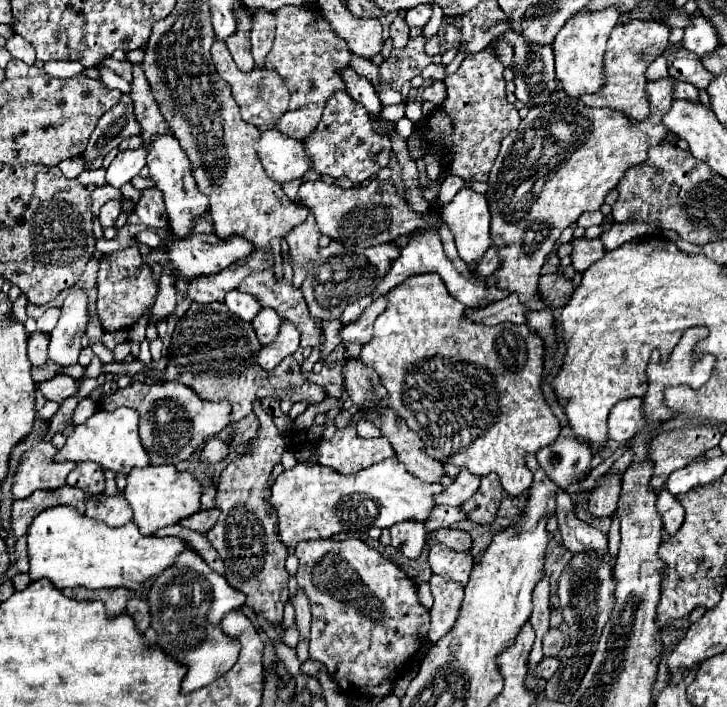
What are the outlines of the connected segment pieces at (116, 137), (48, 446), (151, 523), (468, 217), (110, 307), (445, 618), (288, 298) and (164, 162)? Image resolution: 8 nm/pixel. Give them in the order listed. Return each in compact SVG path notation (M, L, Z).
M123 96L121 102L111 108L111 112L105 112L97 124L97 128L91 134L91 140L83 152L85 170L97 170L103 164L103 158L109 150L117 148L125 138L137 136L139 124L133 114L131 96Z
M41 440L25 454L11 486L15 498L27 498L35 490L57 490L65 484L67 474L75 468L75 464L59 464L53 460L55 454L57 448L47 440Z
M147 466L131 472L127 476L127 488L123 496L133 508L135 524L139 526L143 536L153 536L159 528L177 524L179 520L195 514L201 510L201 482L189 472L177 472L175 466Z
M461 188L453 202L441 208L441 218L453 232L459 258L475 266L491 246L489 206L485 196L471 188Z
M135 242L129 248L107 254L107 258L101 262L97 288L99 288L97 312L101 318L101 326L105 332L119 332L129 330L145 314L145 310L155 304L159 280L153 276L151 268L145 266L145 262L141 260L139 244Z
M433 574L431 578L431 592L435 598L435 604L431 608L431 628L429 628L429 642L437 642L441 636L445 636L459 614L459 606L463 600L463 586L459 582L447 580L443 576Z
M263 270L263 272L255 272L251 276L247 276L241 284L239 284L239 290L241 292L247 292L251 296L255 296L263 306L267 308L273 308L281 318L293 322L299 332L301 332L301 348L323 348L325 344L325 336L323 336L323 330L317 326L317 320L311 318L309 314L309 308L307 308L307 302L303 300L303 292L301 288L295 288L291 282L287 282L285 278L283 280L277 280L275 278L275 272L273 270Z
M167 134L167 136L155 136L151 146L147 148L147 168L149 176L157 182L157 188L163 192L163 200L169 212L169 226L171 232L177 238L189 238L191 230L195 228L195 220L203 218L209 212L209 200L205 194L197 190L195 178L191 174L191 164L187 160L187 154L179 146L179 142Z

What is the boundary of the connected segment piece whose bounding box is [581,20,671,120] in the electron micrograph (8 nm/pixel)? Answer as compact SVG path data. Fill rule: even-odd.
M633 20L629 24L617 24L611 32L611 40L607 46L607 56L605 56L605 78L607 84L601 88L601 92L591 94L591 96L581 96L587 106L599 106L599 108L613 108L625 112L631 120L643 120L649 116L647 108L647 78L645 70L647 66L663 54L663 50L669 46L669 26L653 20Z

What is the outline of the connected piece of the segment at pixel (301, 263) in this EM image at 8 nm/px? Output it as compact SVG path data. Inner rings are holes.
M309 214L303 224L293 228L285 236L285 240L289 244L289 254L291 254L293 284L295 286L301 286L307 268L311 268L315 256L319 254L319 238L321 238L321 232L315 224L313 214Z

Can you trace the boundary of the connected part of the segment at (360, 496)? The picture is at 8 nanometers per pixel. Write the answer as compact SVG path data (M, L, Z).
M397 456L387 458L371 468L363 468L355 476L343 476L339 472L331 472L331 468L323 468L321 464L307 466L299 462L295 468L285 470L277 476L271 488L271 504L279 514L279 536L287 548L295 548L303 540L319 540L331 538L339 532L363 534L369 528L391 528L397 522L415 520L427 522L431 510L437 506L435 496L445 490L441 484L427 484L413 476L405 466L395 470L395 480L389 480L385 474L385 466L389 462L399 462Z

